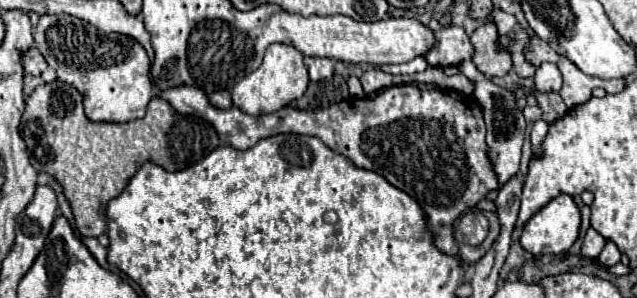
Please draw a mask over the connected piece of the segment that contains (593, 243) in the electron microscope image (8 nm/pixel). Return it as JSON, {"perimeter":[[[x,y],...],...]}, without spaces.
{"perimeter":[[[588,228],[586,238],[582,242],[582,256],[584,258],[596,258],[600,254],[600,250],[604,248],[604,242],[606,240],[594,228]]]}

